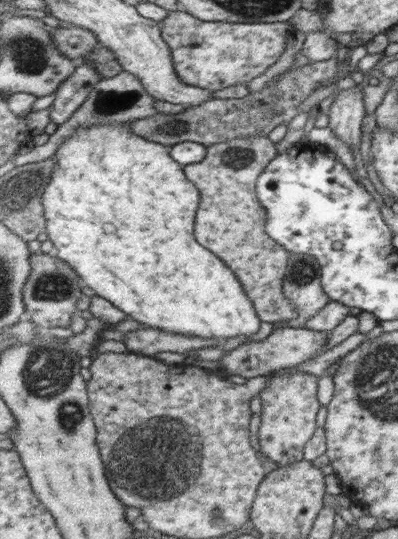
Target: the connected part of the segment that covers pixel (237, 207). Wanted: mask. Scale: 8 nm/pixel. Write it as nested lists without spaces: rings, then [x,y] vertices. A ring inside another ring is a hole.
[[[268,136],[239,137],[206,149],[207,154],[202,162],[184,166],[185,176],[201,192],[201,204],[195,218],[195,240],[207,246],[207,250],[211,250],[209,242],[215,242],[215,254],[227,266],[231,264],[229,268],[237,274],[245,294],[251,298],[254,310],[264,323],[295,321],[296,307],[285,298],[281,286],[289,254],[265,234],[265,208],[255,196],[257,178],[271,159],[279,154],[275,143]],[[265,288],[271,288],[267,298],[263,292]]]

